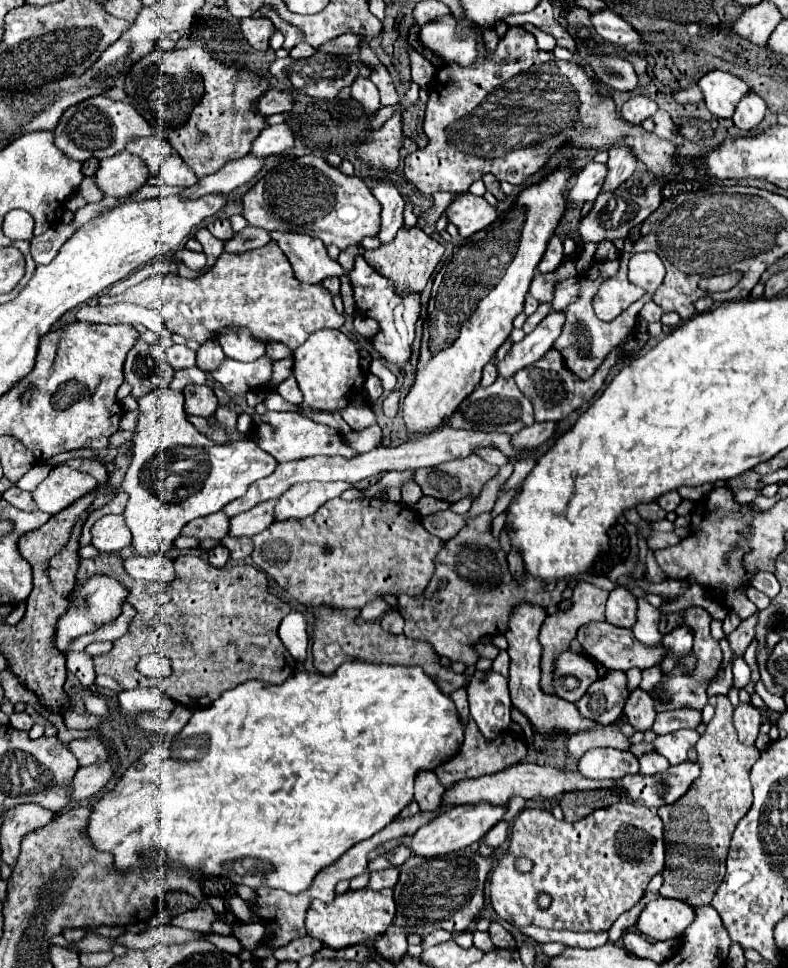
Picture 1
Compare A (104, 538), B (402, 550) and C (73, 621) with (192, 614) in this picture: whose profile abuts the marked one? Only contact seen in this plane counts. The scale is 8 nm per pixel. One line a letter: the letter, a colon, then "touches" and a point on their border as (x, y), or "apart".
A: touches (107, 551)
B: touches (259, 568)
C: touches (112, 577)

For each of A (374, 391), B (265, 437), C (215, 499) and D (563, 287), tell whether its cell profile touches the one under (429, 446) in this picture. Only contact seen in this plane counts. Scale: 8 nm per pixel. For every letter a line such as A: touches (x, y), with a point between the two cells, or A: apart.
A: apart
B: touches (319, 454)
C: touches (250, 485)
D: apart

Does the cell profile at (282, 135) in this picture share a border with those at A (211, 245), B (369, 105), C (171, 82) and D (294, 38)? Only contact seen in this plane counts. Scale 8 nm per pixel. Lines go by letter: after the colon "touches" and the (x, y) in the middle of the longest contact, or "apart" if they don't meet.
A: apart
B: apart
C: touches (255, 138)
D: apart

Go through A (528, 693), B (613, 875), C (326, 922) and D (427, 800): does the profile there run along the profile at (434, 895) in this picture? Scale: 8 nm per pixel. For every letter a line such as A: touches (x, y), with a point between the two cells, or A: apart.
A: apart
B: touches (491, 870)
C: touches (395, 905)
D: apart

